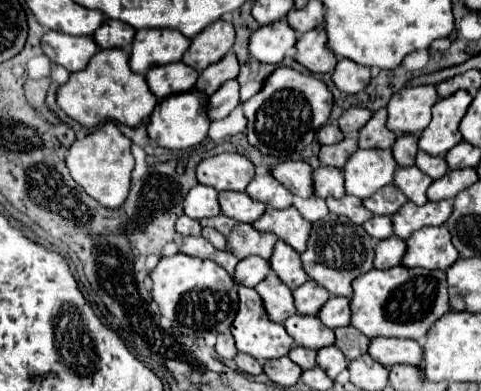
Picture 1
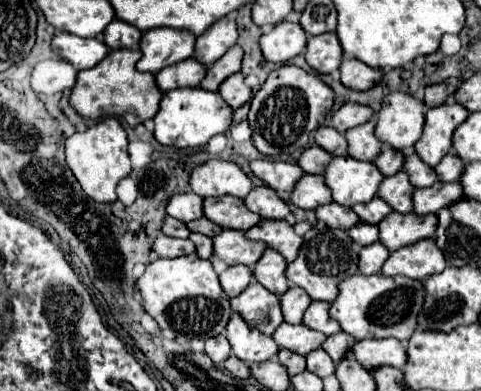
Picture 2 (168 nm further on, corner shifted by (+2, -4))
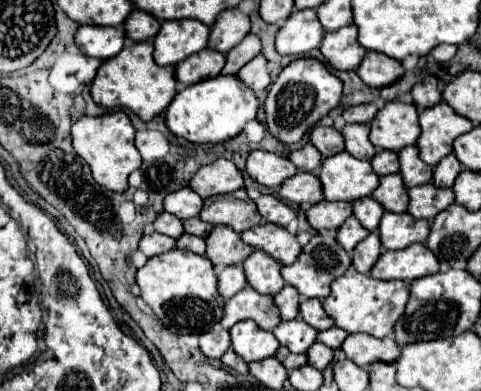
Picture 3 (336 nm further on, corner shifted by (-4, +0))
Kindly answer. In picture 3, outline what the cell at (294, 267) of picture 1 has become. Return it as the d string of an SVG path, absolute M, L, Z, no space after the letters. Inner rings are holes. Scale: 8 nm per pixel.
M255 251L253 255L249 255L247 261L243 261L243 269L247 275L247 283L259 293L275 295L285 287L281 265L273 257L267 257L263 251Z

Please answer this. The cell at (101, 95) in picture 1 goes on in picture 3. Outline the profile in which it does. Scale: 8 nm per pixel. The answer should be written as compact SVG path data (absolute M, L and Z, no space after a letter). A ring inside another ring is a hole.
M141 41L125 47L115 57L101 63L95 81L91 85L91 97L97 105L105 109L129 109L141 121L151 121L157 117L177 93L175 67L159 67L153 61L153 43Z

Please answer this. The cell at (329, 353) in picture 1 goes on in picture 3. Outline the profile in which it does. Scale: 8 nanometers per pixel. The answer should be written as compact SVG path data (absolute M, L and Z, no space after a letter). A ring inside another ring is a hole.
M313 343L309 347L309 351L307 351L307 359L309 359L307 361L309 365L313 365L319 371L323 371L333 361L333 351L323 343Z

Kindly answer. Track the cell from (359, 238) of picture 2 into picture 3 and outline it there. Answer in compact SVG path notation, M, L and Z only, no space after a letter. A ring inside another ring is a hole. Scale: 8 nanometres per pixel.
M349 217L349 219L339 227L337 241L339 241L347 251L353 251L355 245L357 245L359 241L363 241L367 235L369 235L369 231L363 229L363 225L359 225L359 221L357 221L355 217Z

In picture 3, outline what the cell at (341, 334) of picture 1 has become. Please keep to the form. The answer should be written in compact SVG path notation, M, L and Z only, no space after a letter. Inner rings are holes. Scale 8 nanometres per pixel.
M331 327L331 329L319 333L319 341L329 345L331 349L339 349L341 343L345 341L345 337L347 337L347 333L343 329L339 329L339 327Z

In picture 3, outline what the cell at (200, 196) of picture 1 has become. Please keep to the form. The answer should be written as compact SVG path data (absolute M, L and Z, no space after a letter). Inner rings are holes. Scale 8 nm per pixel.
M181 187L179 191L173 191L165 197L163 207L167 213L173 213L185 221L199 215L203 207L203 199L191 187Z

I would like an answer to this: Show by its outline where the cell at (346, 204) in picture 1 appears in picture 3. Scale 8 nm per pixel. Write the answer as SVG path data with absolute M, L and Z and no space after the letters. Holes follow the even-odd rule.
M321 201L307 209L307 221L315 231L329 229L337 232L339 225L343 225L351 215L353 209L347 201Z

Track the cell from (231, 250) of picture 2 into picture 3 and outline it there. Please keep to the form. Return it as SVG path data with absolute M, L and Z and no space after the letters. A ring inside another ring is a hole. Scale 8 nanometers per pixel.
M215 225L207 237L207 257L213 261L213 267L217 269L216 274L229 265L241 263L253 251L255 247L243 243L239 233L225 225Z

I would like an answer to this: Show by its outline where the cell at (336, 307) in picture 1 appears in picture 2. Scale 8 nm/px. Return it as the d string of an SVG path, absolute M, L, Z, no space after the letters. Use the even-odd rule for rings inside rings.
M313 301L305 315L303 315L303 325L307 325L309 329L321 331L325 335L333 335L337 331L341 331L341 327L329 317L329 303L325 301Z

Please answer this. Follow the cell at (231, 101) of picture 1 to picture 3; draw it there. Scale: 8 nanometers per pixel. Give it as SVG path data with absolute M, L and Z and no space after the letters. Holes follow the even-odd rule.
M257 55L255 59L251 59L247 65L243 65L243 69L239 69L237 73L239 81L243 81L249 89L263 91L269 85L269 71L267 71L267 61L263 55Z

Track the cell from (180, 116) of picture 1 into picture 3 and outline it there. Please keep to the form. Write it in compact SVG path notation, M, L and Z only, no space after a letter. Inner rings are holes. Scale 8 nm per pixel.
M217 75L179 91L165 109L165 125L177 137L193 143L221 143L239 135L247 121L255 119L259 101L235 75Z

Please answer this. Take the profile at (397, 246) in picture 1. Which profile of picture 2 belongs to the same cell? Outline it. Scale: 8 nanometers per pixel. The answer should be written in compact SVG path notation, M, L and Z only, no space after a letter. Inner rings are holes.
M377 241L377 243L371 243L371 245L361 249L357 267L363 275L375 275L375 273L379 273L381 265L385 263L387 257L389 257L389 251Z

